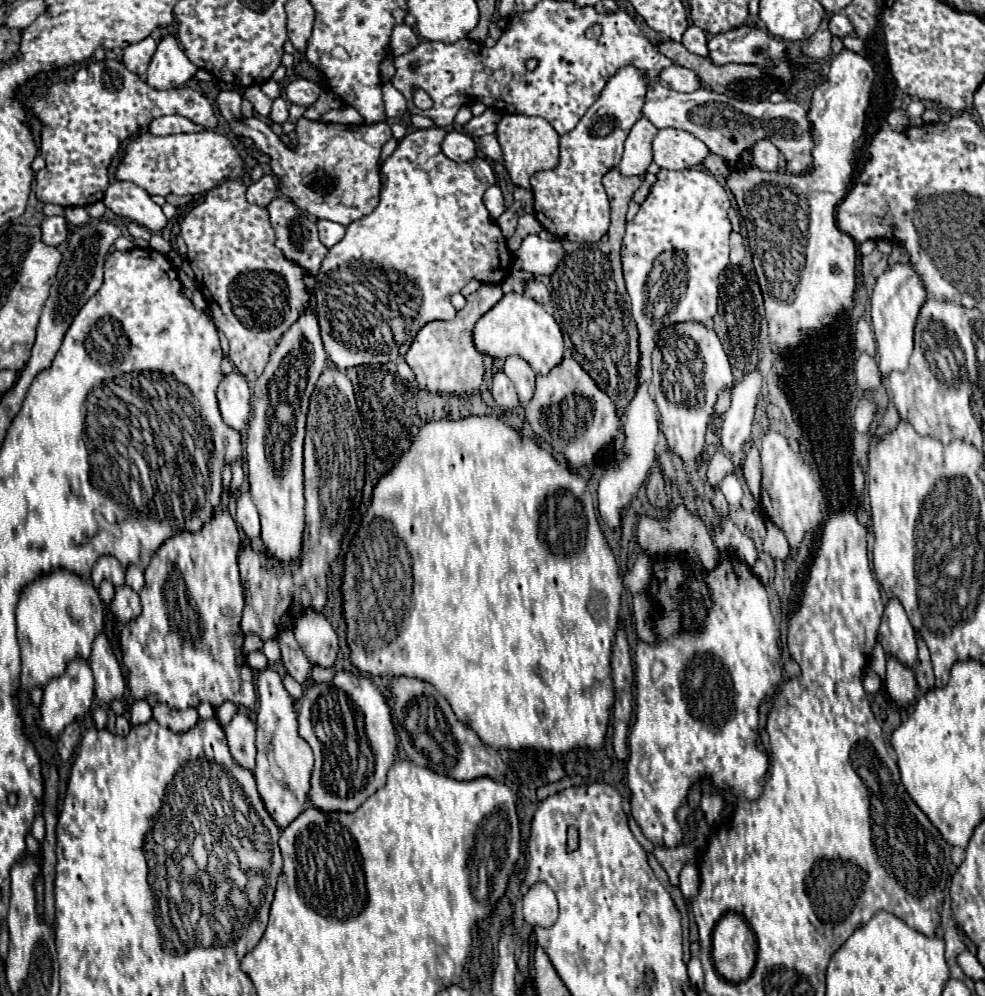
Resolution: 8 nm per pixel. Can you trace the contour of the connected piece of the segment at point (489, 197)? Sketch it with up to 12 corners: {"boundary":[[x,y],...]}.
{"boundary":[[498,186],[484,192],[484,206],[496,220],[504,212],[504,198]]}

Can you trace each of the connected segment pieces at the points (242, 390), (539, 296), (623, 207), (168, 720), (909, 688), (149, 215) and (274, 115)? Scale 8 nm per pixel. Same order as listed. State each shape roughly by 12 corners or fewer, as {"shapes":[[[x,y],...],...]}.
{"shapes":[[[238,372],[216,390],[222,420],[242,430],[250,414],[250,390]],[[526,280],[526,294],[538,304],[550,302],[550,292],[540,280]],[[616,168],[604,176],[612,216],[626,216],[642,180],[624,178]],[[166,706],[166,724],[172,732],[186,732],[198,722],[196,708]],[[888,658],[886,690],[908,706],[916,698],[916,678],[910,666]],[[112,182],[102,198],[114,214],[150,232],[166,228],[144,188]],[[276,98],[270,120],[276,124],[288,122],[288,102]]]}

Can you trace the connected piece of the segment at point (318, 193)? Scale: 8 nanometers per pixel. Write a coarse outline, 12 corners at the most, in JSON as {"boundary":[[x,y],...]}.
{"boundary":[[220,92],[232,132],[270,156],[278,188],[342,226],[380,200],[390,126],[324,124],[294,148],[242,96]]}

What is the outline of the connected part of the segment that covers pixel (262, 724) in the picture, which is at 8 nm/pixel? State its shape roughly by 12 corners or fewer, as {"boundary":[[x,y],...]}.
{"boundary":[[260,670],[254,778],[286,828],[306,808],[314,756],[278,672]]}

